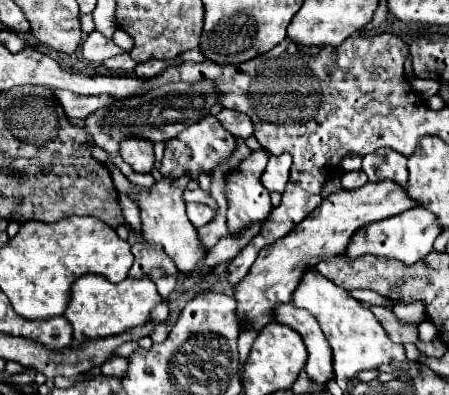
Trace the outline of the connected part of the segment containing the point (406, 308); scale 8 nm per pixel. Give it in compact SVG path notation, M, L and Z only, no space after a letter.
M413 301L413 303L397 303L393 307L397 319L403 319L403 323L413 323L419 325L425 319L425 303L423 301Z

